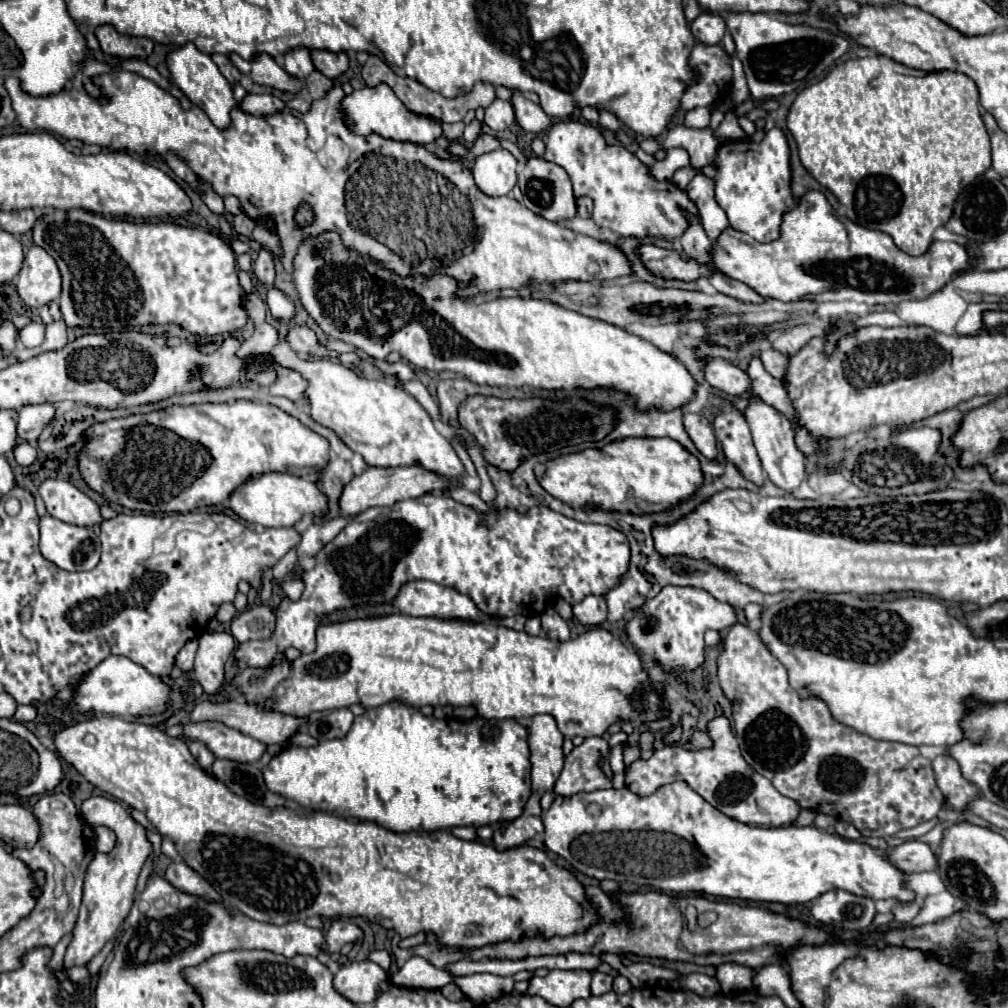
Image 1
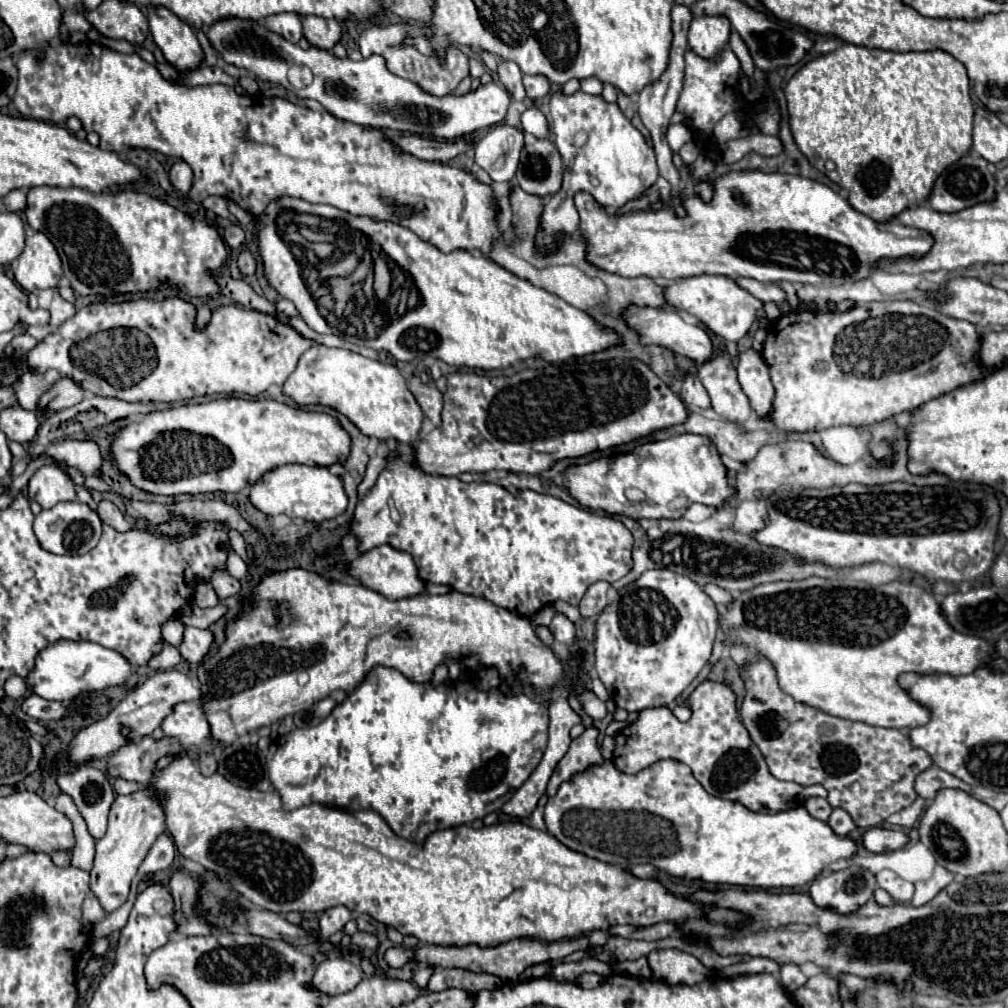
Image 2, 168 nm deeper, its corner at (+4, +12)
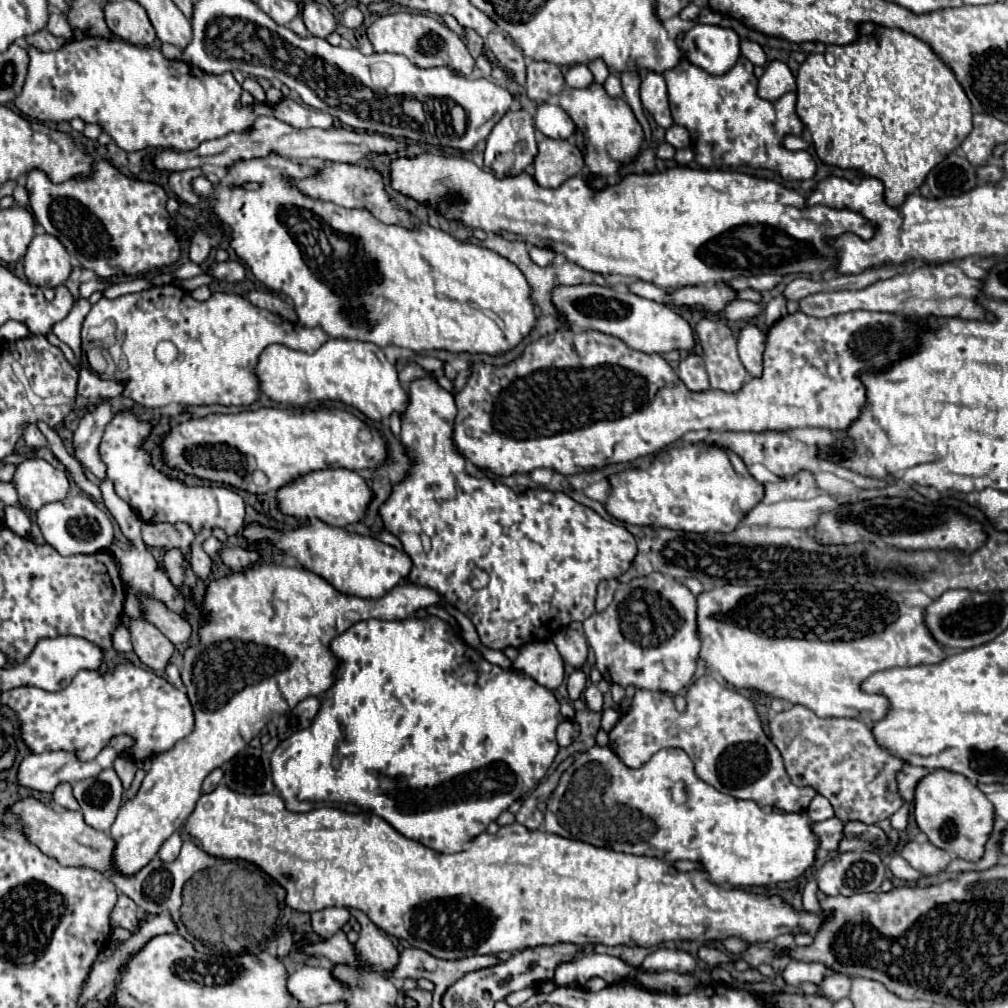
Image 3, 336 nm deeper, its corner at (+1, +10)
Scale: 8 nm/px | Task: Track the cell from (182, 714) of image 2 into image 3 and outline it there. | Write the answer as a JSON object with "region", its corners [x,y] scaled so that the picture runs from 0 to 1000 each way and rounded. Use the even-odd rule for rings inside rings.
{"region":[[[132,658],[114,660],[114,664],[104,670],[100,670],[98,666],[78,666],[74,674],[70,676],[70,680],[57,688],[49,688],[35,682],[17,682],[17,684],[1,688],[1,697],[11,701],[17,707],[23,735],[33,747],[74,743],[80,755],[92,753],[100,745],[100,741],[106,739],[108,733],[118,727],[128,727],[134,731],[134,741],[126,743],[122,751],[136,755],[136,753],[148,753],[152,751],[152,747],[170,743],[178,733],[182,733],[184,729],[191,725],[191,701],[186,693],[186,688],[180,684],[174,684],[162,672],[156,672],[152,666],[134,662]]]}

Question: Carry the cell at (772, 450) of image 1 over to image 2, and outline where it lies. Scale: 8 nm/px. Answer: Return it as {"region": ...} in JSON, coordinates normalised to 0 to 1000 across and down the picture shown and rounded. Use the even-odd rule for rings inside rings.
{"region":[[[740,346],[732,354],[732,378],[742,392],[746,406],[752,414],[760,414],[766,408],[768,384],[762,372],[762,362],[758,360],[756,352],[748,346]]]}

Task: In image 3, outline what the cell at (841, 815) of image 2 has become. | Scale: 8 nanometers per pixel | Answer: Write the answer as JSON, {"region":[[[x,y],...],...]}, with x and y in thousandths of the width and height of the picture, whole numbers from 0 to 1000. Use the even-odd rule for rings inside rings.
{"region":[[[824,811],[814,816],[807,816],[807,824],[813,828],[813,844],[822,846],[832,840],[832,834],[836,832],[836,814],[830,811]]]}

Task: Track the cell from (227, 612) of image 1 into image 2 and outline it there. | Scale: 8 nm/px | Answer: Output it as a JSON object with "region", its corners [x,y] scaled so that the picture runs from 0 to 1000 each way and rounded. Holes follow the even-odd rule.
{"region":[[[224,564],[212,566],[208,578],[210,578],[210,582],[212,582],[212,586],[214,586],[214,590],[216,590],[218,594],[224,594],[224,592],[234,590],[234,588],[238,586],[236,574],[232,574]]]}

